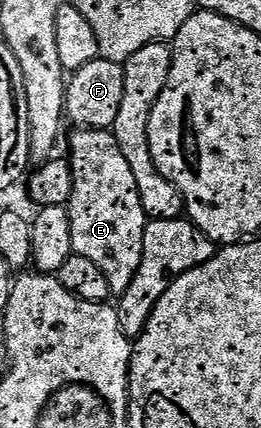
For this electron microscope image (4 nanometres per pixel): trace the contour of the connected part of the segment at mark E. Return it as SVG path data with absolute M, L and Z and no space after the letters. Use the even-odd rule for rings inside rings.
M77 127L72 136L72 156L70 163L75 171L76 191L66 207L72 226L72 250L75 255L90 258L108 278L113 293L123 294L138 274L144 258L144 239L148 229L149 214L140 197L140 183L136 180L122 146L116 140L115 131L107 128Z

